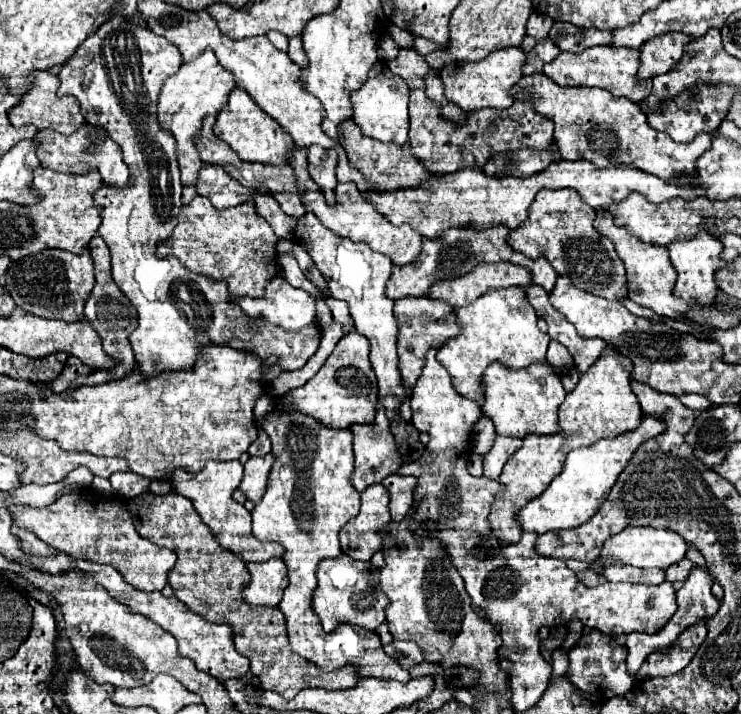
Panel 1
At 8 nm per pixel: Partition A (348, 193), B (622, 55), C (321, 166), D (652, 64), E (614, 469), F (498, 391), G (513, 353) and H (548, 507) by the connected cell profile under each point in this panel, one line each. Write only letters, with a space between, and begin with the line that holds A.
A
B
C
D
E H
F
G

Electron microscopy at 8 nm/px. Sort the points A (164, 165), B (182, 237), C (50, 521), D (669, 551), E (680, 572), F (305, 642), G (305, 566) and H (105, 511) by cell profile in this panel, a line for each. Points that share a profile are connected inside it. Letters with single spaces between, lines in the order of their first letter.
A
B
C H
D
E
F G

